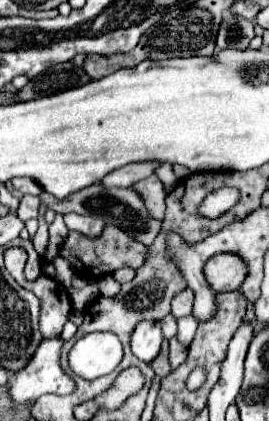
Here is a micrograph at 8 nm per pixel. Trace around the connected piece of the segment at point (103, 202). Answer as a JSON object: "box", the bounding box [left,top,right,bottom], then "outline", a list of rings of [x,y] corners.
{"box":[39,183,159,245],"outline":[[[93,183],[65,199],[55,199],[53,195],[49,193],[41,193],[39,195],[41,203],[55,211],[55,213],[79,213],[79,215],[93,215],[93,217],[101,217],[105,223],[113,223],[113,225],[119,225],[121,229],[125,229],[129,235],[135,237],[135,241],[141,241],[143,245],[151,245],[155,241],[155,237],[159,235],[159,221],[151,219],[141,197],[133,191],[133,189],[105,189],[101,183]]]}

